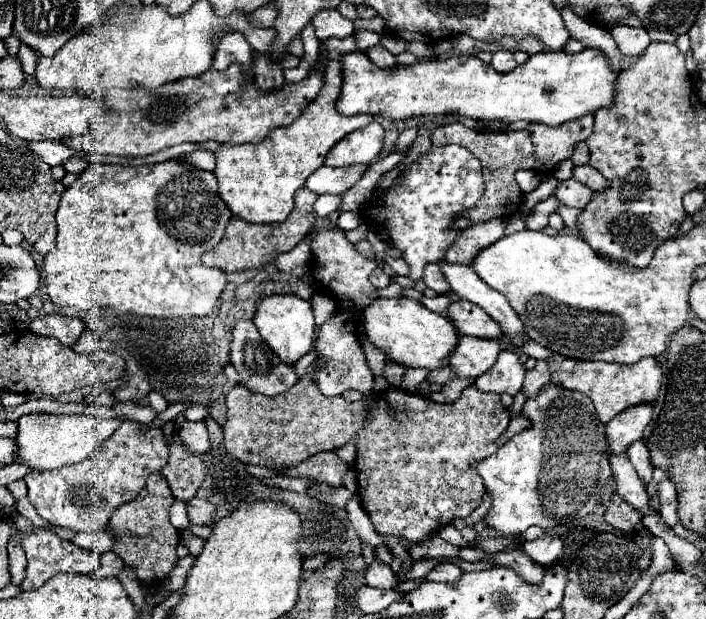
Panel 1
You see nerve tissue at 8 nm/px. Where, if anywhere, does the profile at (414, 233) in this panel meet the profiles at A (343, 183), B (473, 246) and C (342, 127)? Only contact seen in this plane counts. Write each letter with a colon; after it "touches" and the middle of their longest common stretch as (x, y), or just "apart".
A: apart
B: touches (451, 244)
C: apart

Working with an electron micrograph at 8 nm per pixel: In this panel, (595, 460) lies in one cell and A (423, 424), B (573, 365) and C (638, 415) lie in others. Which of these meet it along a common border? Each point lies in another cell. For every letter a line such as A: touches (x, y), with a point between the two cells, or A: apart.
A: touches (479, 461)
B: touches (585, 395)
C: touches (606, 439)

